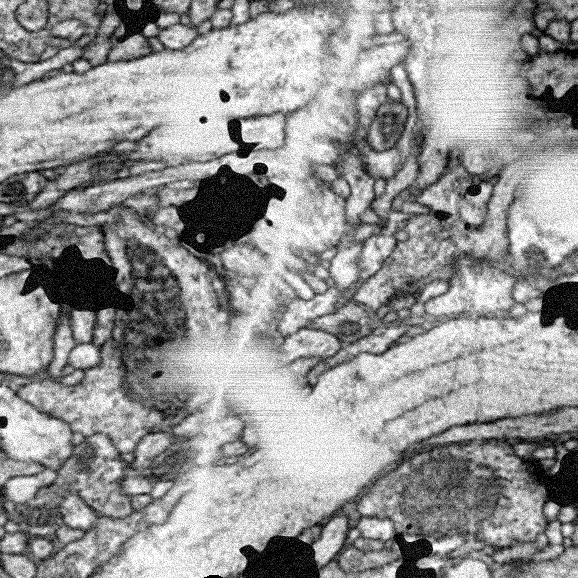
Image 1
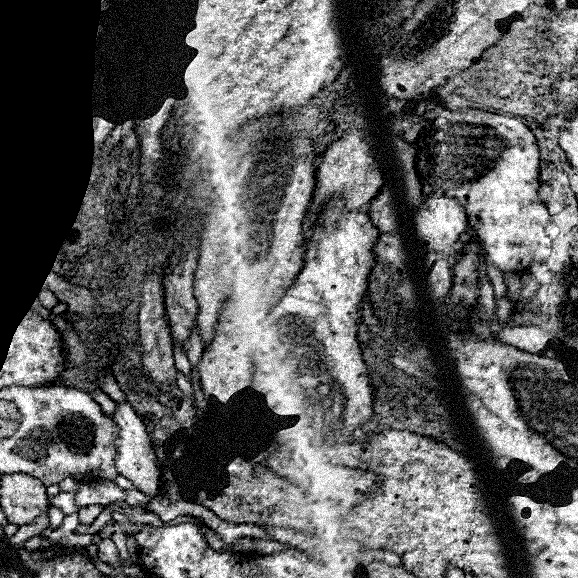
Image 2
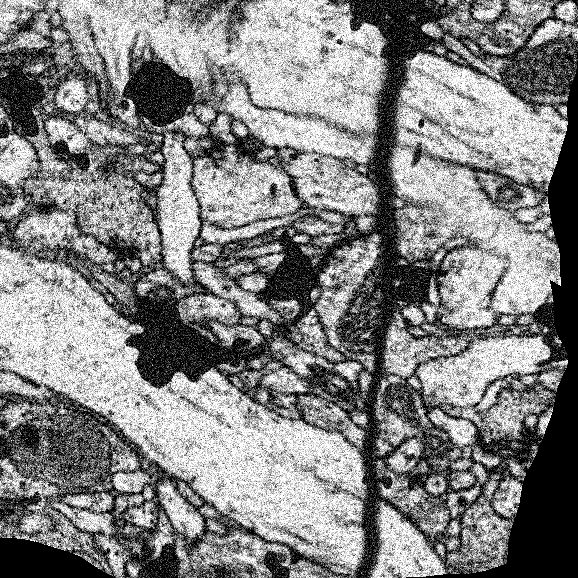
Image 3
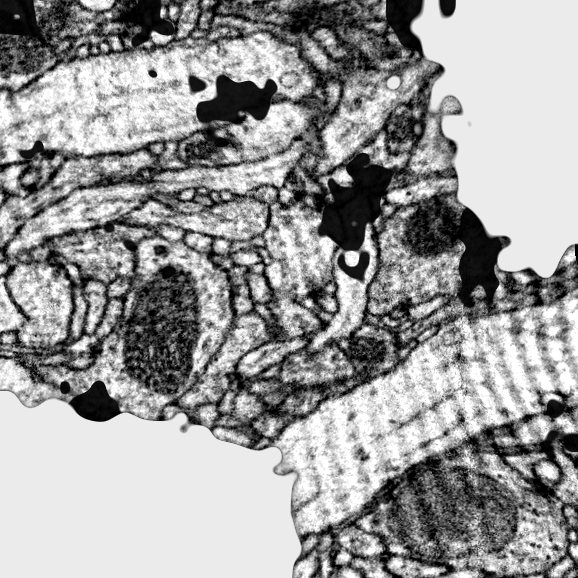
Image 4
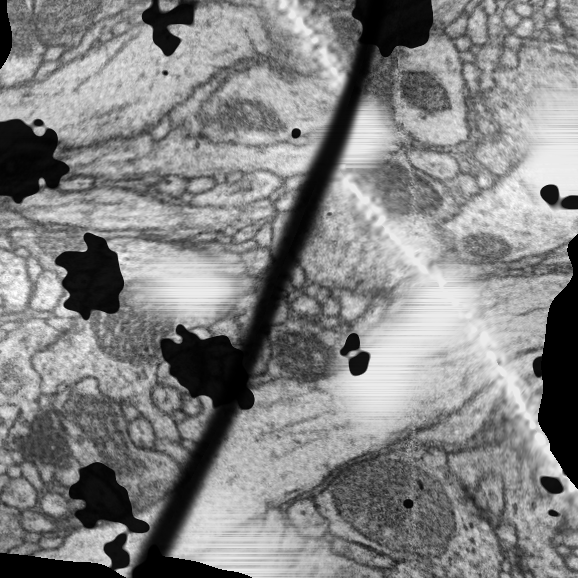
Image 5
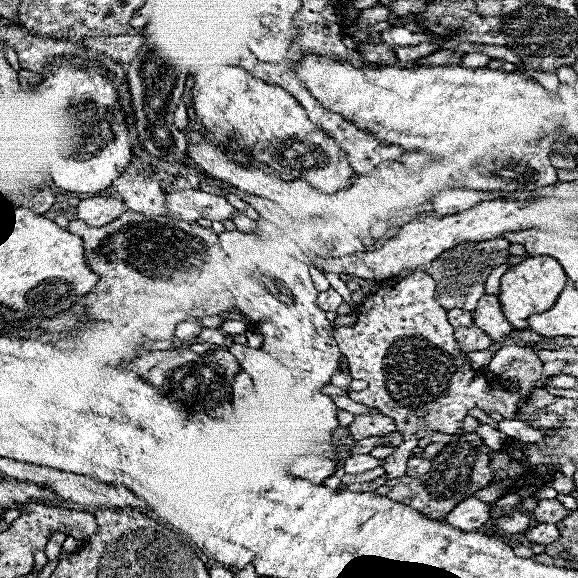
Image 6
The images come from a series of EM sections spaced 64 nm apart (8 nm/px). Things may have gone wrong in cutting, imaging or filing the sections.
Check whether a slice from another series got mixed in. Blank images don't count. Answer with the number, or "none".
2

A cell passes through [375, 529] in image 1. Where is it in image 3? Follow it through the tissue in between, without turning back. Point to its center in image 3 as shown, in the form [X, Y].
[132, 483]

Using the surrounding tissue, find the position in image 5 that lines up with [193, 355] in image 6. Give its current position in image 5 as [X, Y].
[317, 334]

